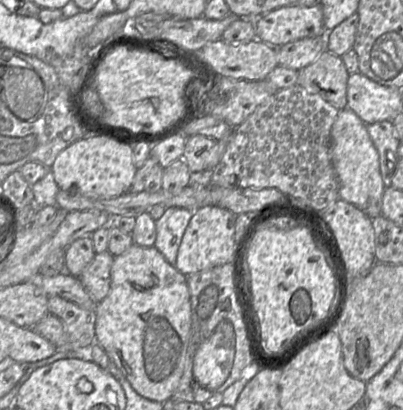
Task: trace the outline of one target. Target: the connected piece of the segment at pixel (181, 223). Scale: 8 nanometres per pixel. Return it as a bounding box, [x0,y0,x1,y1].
[154,207,193,266]

